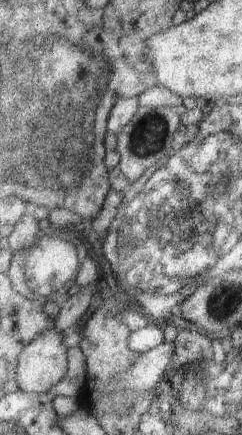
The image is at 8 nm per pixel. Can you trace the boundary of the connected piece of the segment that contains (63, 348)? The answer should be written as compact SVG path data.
M54 327L22 351L16 379L22 390L47 394L68 375L70 348L65 343L67 334Z

